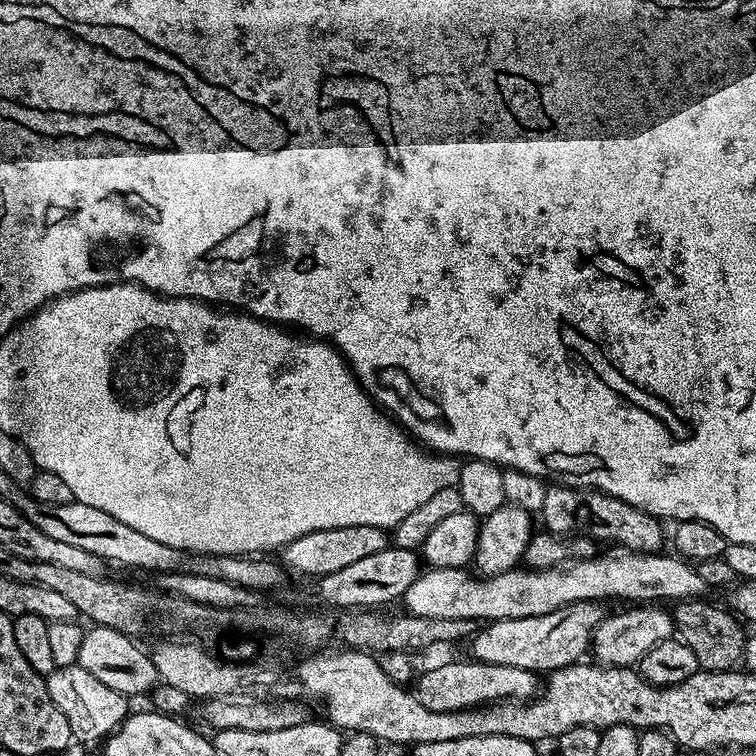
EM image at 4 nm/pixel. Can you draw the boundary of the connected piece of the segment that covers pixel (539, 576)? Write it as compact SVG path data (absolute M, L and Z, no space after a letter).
M615 550L616 552L608 552L605 556L586 556L590 554L584 554L581 560L576 560L573 564L570 562L565 563L563 566L557 566L552 568L537 568L535 570L529 570L524 566L513 566L508 569L507 572L500 572L497 576L484 576L475 580L474 577L468 573L468 570L464 568L434 568L429 567L427 570L421 571L417 580L408 590L406 590L402 597L402 604L405 604L407 615L417 616L418 618L442 618L443 620L467 620L469 622L475 622L475 620L484 620L480 622L491 622L493 620L508 620L513 616L513 609L508 608L492 608L492 604L517 604L517 609L531 610L535 615L541 616L546 614L550 610L560 608L563 604L573 604L575 600L594 600L597 602L607 601L607 596L613 596L616 600L628 600L624 602L668 602L664 600L676 600L675 602L687 602L693 598L699 597L701 593L705 591L705 584L700 580L696 573L695 567L688 560L681 558L676 554L671 556L664 556L660 552L629 552L627 550Z

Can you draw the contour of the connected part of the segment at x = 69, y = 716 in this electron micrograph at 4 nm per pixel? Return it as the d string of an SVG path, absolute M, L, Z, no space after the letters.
M74 663L65 668L56 667L46 678L46 683L48 697L62 710L62 714L66 714L66 722L70 726L70 730L81 741L98 740L104 735L107 737L119 729L130 716L129 697L106 686L101 679L90 674L90 670L86 670L80 664Z

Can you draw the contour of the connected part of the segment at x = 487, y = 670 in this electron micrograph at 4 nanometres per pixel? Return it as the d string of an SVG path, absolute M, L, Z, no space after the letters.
M465 658L452 660L449 664L436 664L421 673L414 684L414 694L426 706L435 712L459 712L465 708L484 706L489 702L504 702L509 698L524 702L535 697L538 692L538 680L533 673L514 666L483 664L480 660Z

